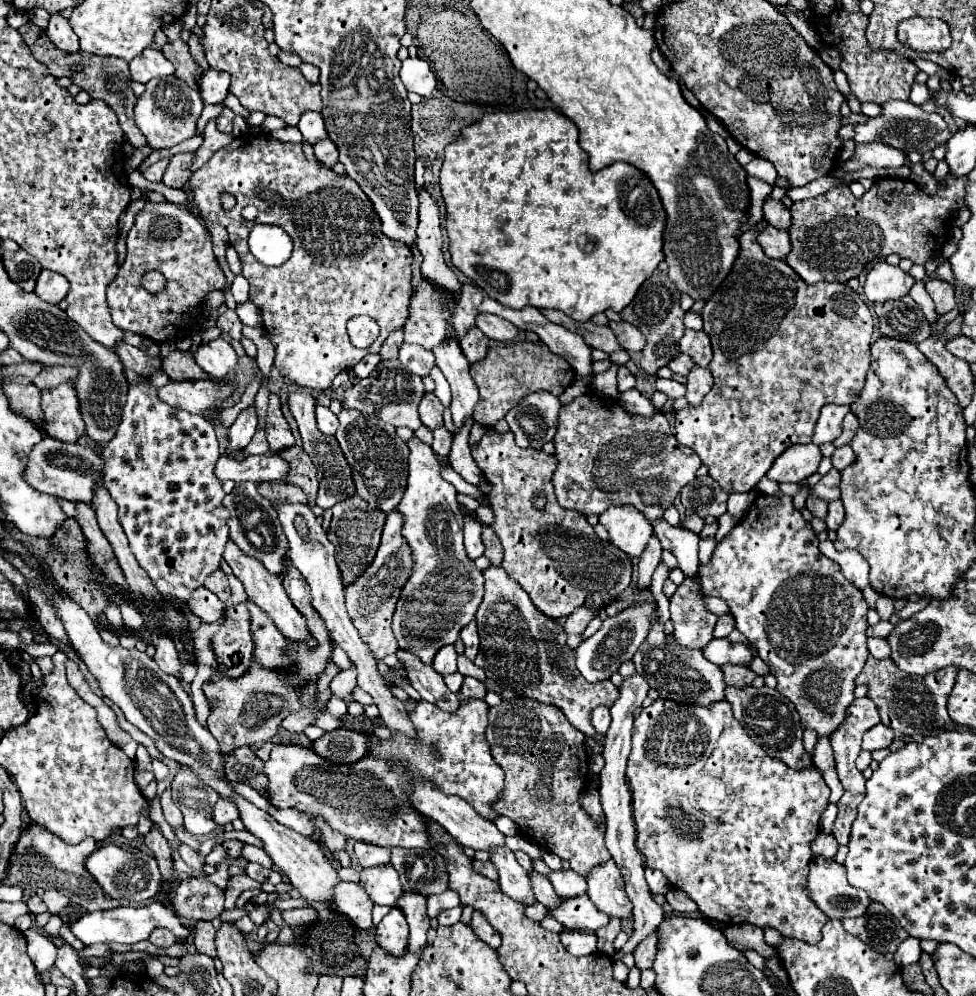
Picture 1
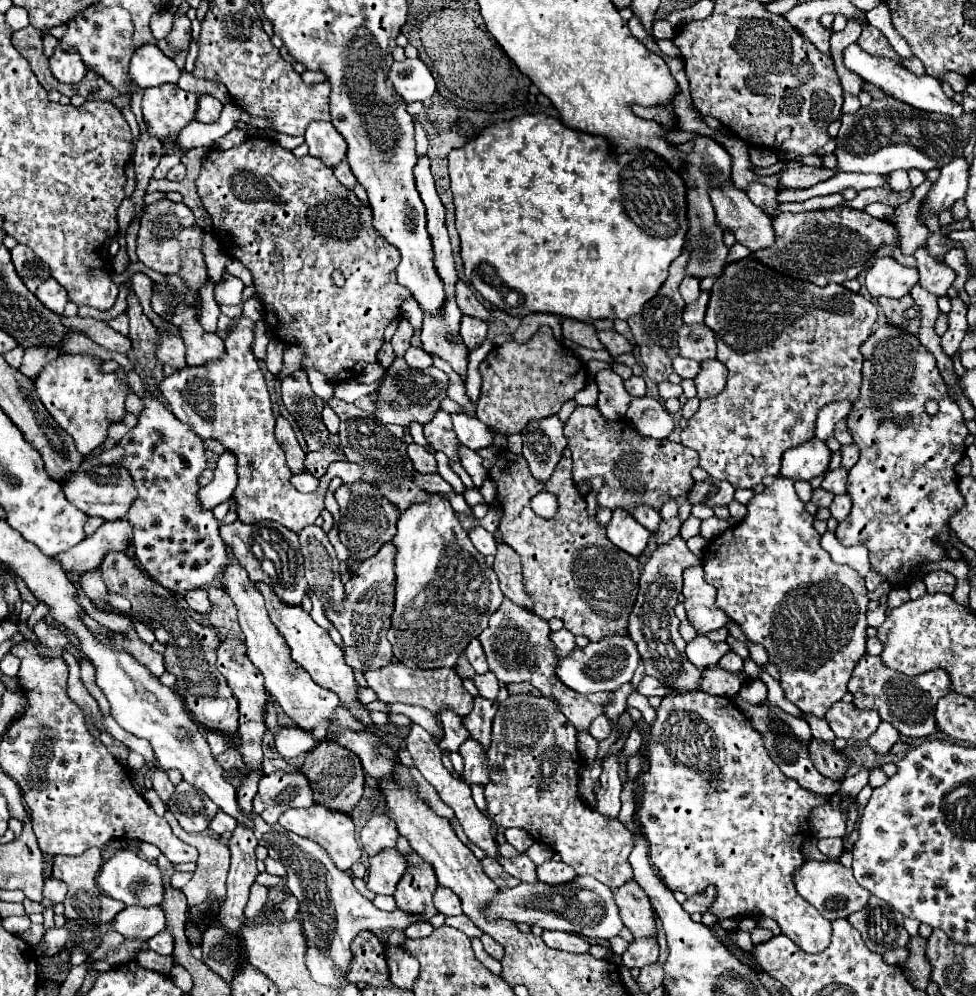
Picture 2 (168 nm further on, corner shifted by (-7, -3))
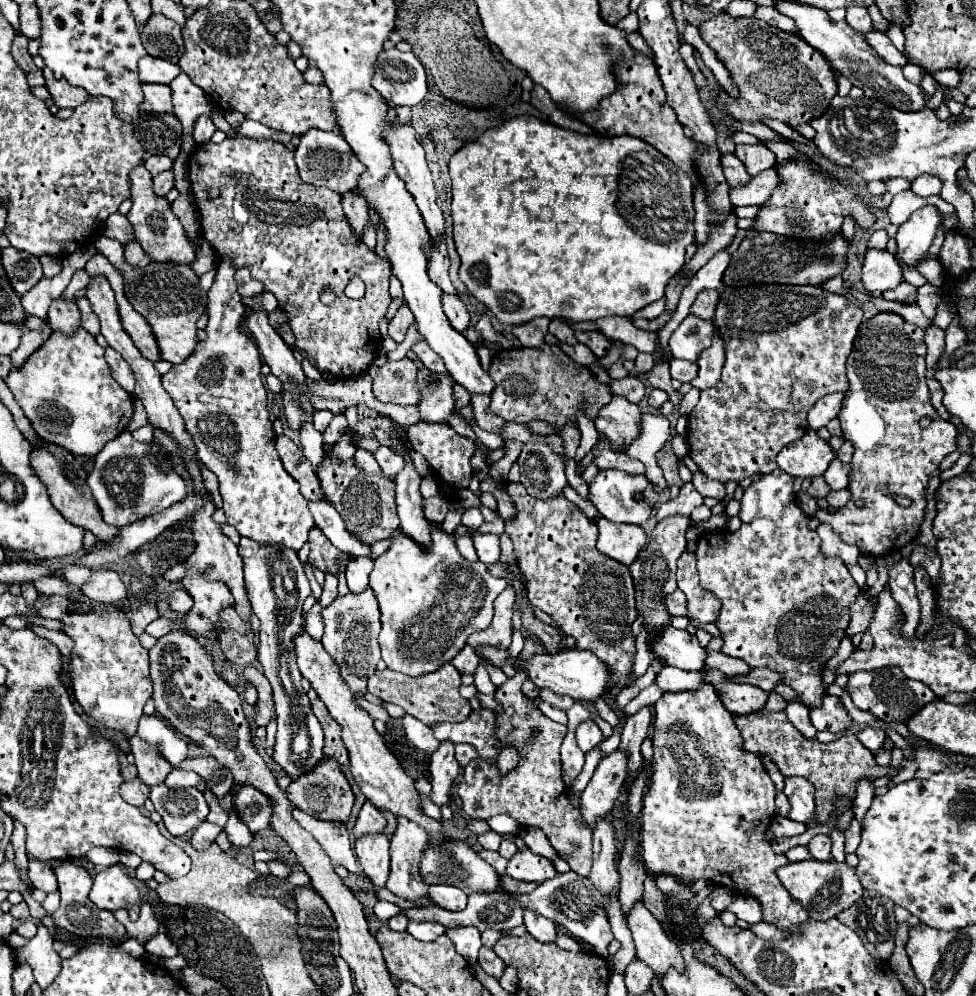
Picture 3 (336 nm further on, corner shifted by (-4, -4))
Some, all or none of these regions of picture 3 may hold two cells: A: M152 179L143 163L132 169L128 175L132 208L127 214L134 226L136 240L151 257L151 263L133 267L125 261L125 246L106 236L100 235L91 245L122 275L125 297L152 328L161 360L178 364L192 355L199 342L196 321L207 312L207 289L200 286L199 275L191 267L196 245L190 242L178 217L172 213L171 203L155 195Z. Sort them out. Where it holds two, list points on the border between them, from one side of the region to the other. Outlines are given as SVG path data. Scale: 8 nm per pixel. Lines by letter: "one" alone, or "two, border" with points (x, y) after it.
A: two, border (151, 262), (173, 261), (190, 265)

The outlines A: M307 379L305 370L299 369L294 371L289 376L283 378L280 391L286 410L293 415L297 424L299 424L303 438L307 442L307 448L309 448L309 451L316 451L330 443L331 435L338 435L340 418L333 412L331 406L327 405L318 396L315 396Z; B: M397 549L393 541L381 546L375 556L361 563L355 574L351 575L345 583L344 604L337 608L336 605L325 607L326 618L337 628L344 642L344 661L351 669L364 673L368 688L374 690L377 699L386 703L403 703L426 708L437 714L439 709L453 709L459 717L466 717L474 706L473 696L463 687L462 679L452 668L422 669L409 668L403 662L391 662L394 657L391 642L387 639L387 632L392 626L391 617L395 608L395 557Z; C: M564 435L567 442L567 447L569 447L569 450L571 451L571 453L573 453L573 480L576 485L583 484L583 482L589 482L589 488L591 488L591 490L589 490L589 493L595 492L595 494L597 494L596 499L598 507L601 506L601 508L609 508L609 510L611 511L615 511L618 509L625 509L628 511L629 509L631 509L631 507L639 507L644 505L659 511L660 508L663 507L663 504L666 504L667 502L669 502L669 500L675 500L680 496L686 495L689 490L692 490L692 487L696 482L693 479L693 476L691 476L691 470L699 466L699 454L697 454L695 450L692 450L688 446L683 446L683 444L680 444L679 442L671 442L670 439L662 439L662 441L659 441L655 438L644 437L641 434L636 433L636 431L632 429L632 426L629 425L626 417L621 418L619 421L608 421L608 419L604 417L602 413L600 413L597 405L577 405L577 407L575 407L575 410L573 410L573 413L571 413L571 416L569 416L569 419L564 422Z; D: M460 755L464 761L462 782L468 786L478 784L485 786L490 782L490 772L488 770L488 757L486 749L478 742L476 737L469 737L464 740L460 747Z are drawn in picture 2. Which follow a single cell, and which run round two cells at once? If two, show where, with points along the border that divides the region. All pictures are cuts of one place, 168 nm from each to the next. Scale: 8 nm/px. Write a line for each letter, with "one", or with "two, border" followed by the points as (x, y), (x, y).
A: two, border (326, 404), (321, 410), (321, 419), (331, 434)
B: two, border (390, 662), (382, 667), (367, 669), (363, 672)
C: one
D: one

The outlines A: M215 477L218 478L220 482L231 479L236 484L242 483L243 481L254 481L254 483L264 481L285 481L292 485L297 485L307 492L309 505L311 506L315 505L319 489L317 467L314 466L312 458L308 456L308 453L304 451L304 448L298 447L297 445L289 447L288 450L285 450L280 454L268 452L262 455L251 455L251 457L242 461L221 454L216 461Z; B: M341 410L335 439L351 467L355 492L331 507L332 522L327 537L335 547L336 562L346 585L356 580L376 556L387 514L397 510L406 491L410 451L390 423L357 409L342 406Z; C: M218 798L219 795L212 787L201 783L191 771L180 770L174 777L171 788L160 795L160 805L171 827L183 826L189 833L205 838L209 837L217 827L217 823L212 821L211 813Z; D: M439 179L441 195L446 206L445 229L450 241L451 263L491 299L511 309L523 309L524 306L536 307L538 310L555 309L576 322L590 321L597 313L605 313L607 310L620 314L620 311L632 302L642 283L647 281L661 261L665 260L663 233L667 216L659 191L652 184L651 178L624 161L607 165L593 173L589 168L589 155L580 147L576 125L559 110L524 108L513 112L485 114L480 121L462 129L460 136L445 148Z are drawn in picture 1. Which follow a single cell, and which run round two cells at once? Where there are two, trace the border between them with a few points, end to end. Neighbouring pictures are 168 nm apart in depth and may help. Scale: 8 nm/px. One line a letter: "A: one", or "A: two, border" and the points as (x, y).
A: two, border (280, 454), (289, 465), (289, 471), (285, 480)
B: two, border (355, 492), (375, 507), (379, 507), (386, 514)
C: two, border (171, 788), (170, 798), (182, 815), (183, 825)
D: one

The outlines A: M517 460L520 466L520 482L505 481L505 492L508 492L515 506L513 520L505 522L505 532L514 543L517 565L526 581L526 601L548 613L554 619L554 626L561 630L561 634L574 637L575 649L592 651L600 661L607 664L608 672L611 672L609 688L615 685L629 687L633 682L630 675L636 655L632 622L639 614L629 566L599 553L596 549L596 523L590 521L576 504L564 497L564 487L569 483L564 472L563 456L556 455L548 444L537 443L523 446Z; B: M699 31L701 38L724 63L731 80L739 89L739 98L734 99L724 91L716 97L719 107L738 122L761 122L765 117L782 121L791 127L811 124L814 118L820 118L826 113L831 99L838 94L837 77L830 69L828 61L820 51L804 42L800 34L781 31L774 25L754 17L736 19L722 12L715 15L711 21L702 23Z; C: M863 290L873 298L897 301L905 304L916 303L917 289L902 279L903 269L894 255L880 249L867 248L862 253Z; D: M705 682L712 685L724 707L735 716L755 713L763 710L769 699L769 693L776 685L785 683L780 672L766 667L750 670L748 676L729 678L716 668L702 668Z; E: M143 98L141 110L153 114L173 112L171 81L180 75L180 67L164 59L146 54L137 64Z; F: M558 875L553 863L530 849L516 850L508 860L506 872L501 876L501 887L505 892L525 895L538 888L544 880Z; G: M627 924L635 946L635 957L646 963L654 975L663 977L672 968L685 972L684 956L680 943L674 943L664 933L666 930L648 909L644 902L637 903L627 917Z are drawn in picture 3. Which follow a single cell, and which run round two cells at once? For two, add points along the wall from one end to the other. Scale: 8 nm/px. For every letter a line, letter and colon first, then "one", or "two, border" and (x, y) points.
A: two, border (518, 482), (531, 496), (538, 499), (546, 499), (562, 494)
B: one
C: two, border (903, 280), (888, 290), (876, 290), (872, 294)
D: two, border (730, 679), (738, 682), (749, 682), (768, 693)
E: two, border (141, 84), (159, 82), (168, 85)
F: two, border (505, 875), (518, 880), (535, 881), (538, 884)
G: one

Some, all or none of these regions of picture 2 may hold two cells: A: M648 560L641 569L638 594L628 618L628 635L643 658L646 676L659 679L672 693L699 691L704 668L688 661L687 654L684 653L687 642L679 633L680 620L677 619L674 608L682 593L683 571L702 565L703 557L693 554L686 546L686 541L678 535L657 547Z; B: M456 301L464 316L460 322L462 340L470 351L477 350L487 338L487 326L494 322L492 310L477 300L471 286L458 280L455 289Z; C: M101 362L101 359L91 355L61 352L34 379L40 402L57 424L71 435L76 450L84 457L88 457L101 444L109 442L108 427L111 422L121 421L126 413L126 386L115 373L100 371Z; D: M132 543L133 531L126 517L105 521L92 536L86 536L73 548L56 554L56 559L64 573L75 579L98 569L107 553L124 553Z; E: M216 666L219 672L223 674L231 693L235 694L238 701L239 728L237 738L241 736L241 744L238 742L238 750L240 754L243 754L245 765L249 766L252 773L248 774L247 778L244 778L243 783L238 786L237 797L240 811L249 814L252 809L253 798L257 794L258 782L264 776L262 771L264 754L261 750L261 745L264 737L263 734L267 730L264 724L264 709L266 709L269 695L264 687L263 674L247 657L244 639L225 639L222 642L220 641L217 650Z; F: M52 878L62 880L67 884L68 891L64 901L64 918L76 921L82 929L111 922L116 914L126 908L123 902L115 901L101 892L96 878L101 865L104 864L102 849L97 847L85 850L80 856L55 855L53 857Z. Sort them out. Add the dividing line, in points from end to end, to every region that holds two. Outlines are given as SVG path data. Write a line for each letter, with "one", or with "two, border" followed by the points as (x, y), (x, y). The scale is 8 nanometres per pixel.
A: one
B: two, border (464, 315), (471, 315), (482, 319), (487, 325)
C: one
D: one
E: one
F: one

